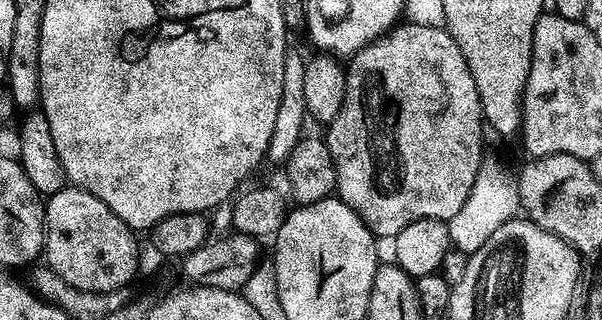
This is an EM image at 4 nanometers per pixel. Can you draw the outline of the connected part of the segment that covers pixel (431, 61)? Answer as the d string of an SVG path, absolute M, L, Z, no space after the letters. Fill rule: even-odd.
M398 23L389 32L383 34L378 41L371 42L370 45L353 54L348 62L345 78L347 79L347 91L343 95L343 107L339 107L339 115L335 115L335 119L328 122L329 134L324 134L323 137L323 140L329 144L331 159L335 163L336 196L340 197L343 203L347 203L347 207L351 207L351 211L355 211L359 219L363 219L365 226L378 239L384 239L384 237L392 239L399 231L403 231L403 227L419 219L439 219L447 223L451 215L459 215L459 207L467 203L467 195L471 195L471 187L483 164L483 158L481 158L483 118L479 91L475 87L475 79L471 79L471 67L467 67L467 59L463 51L459 51L459 43L455 43L448 29Z

